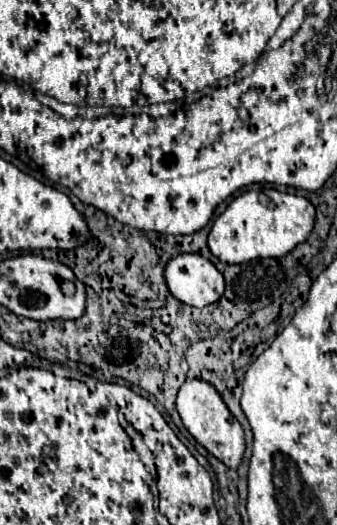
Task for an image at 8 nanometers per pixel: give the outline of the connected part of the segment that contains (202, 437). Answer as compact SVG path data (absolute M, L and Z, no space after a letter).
M186 380L178 390L176 410L184 428L196 438L198 444L202 444L214 458L224 462L228 470L238 470L244 456L244 432L212 384L204 380Z

